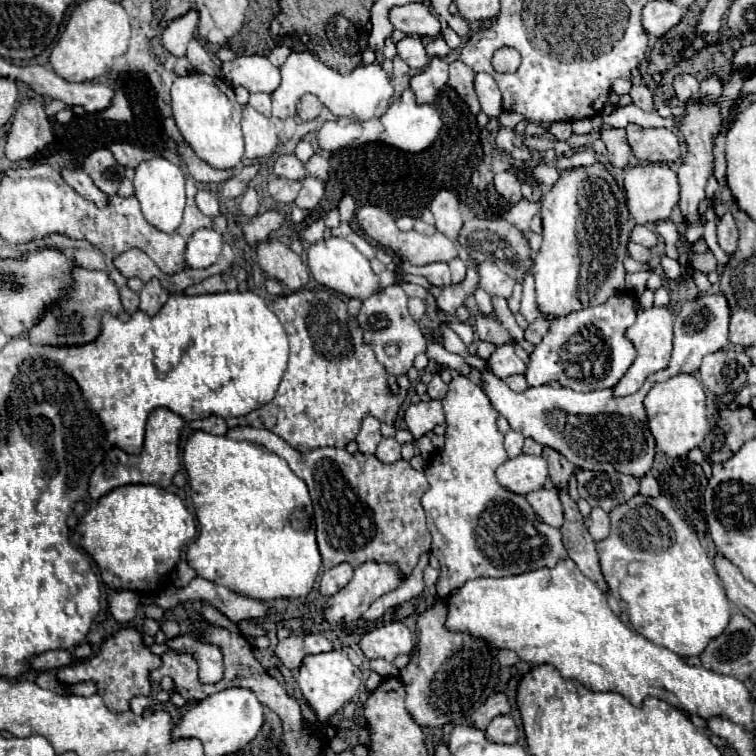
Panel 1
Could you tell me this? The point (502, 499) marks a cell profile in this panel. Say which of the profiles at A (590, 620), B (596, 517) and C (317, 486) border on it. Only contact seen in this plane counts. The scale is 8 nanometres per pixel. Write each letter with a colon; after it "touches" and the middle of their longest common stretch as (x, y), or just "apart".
A: touches (502, 576)
B: apart
C: touches (424, 510)

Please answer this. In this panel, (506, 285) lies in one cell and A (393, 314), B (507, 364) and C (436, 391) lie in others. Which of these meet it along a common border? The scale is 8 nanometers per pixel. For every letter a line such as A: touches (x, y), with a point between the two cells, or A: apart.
A: apart
B: apart
C: apart

